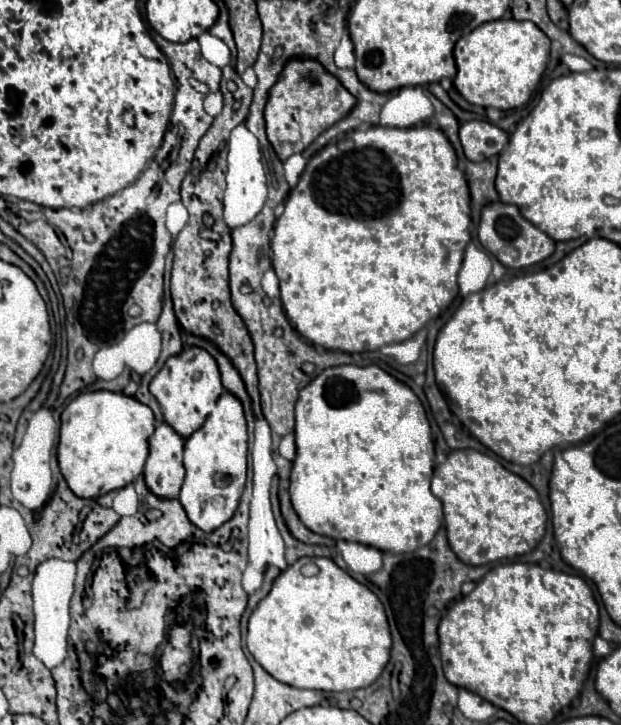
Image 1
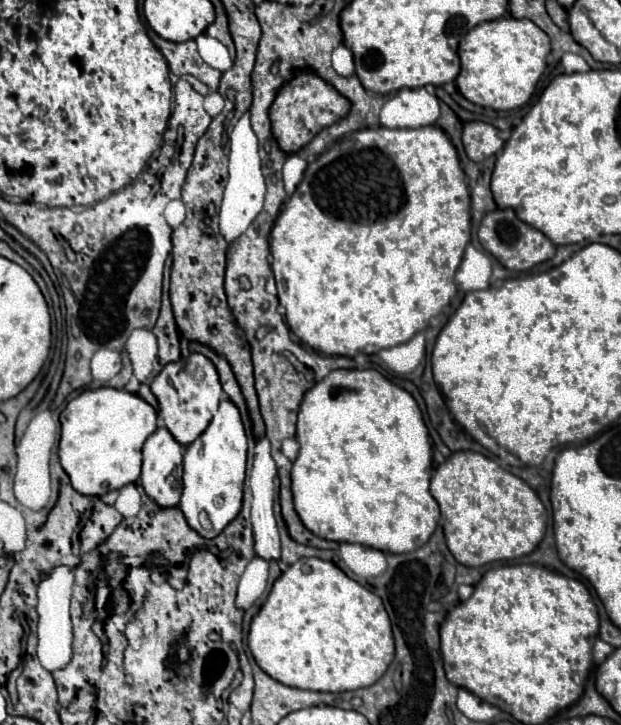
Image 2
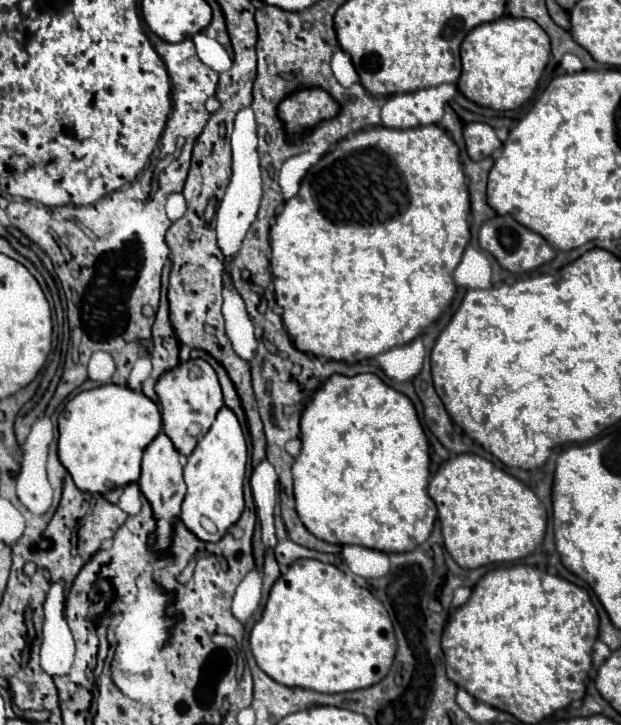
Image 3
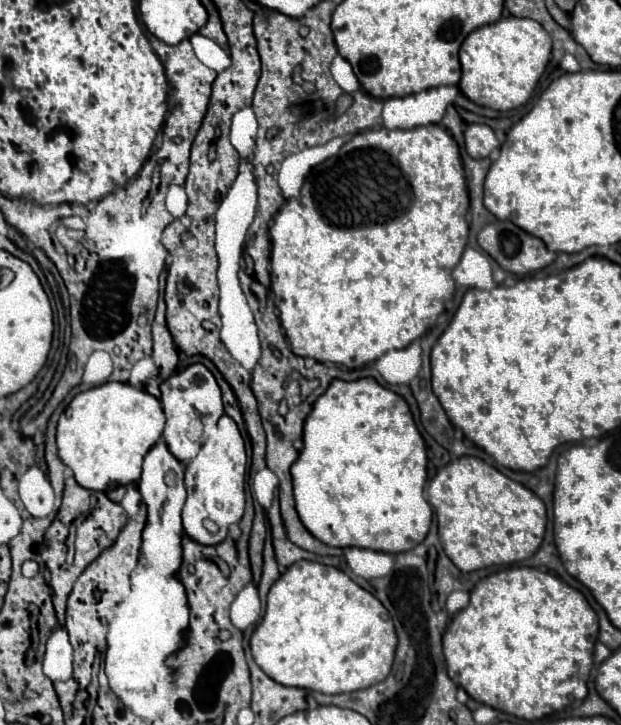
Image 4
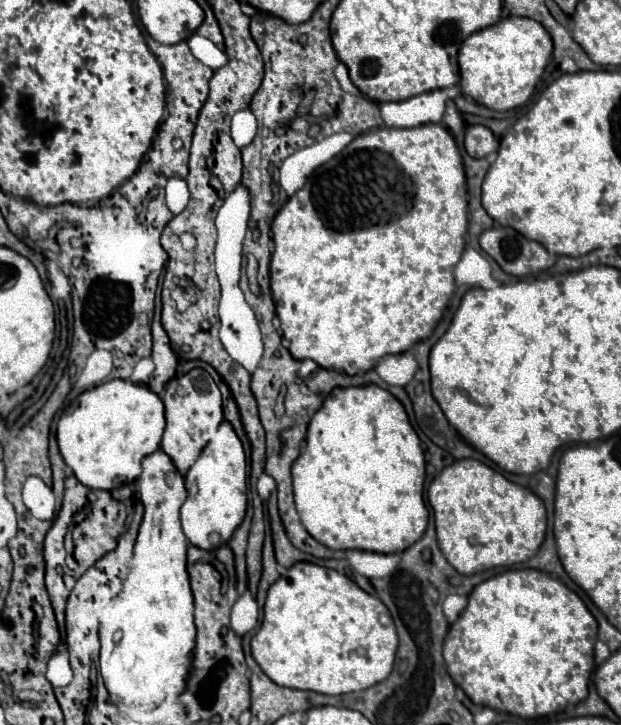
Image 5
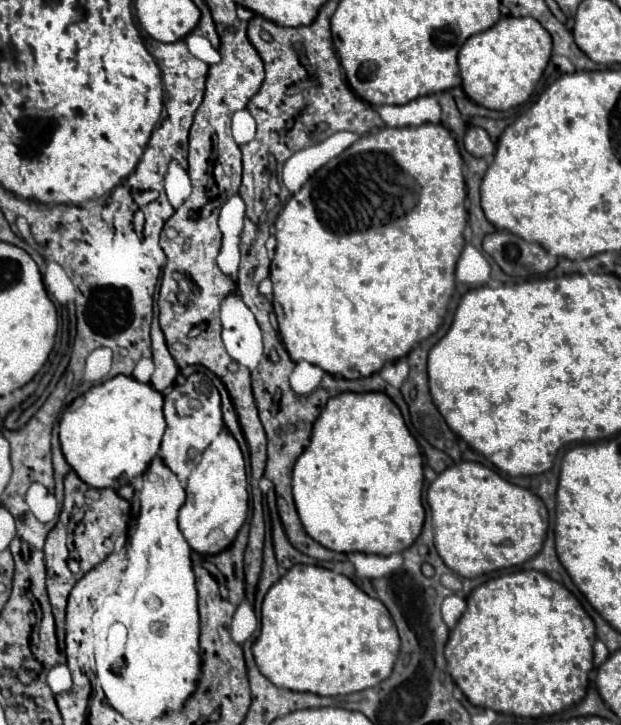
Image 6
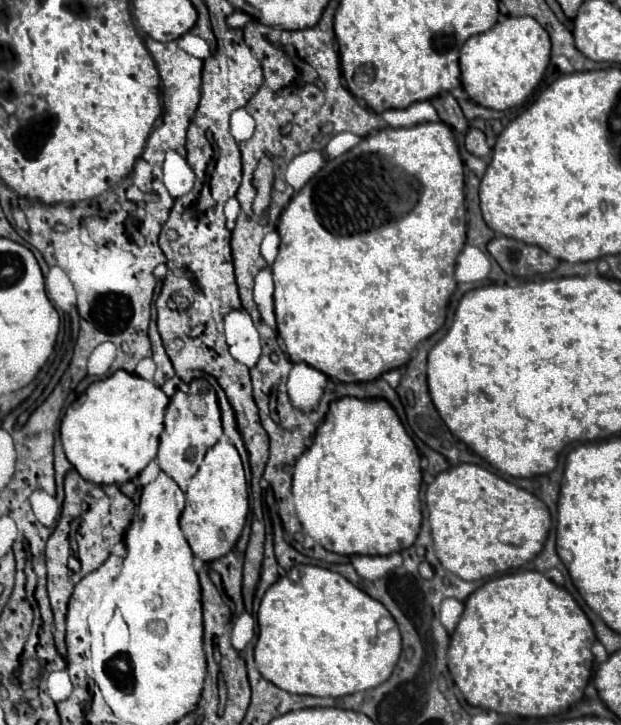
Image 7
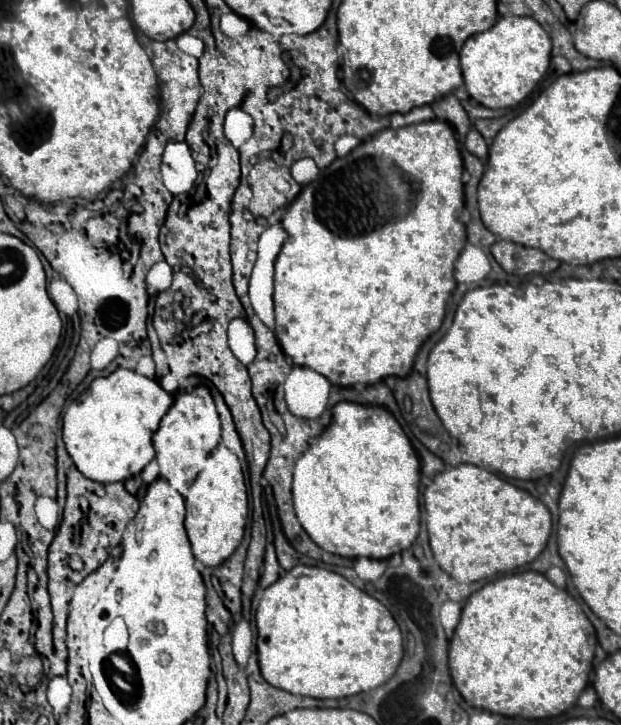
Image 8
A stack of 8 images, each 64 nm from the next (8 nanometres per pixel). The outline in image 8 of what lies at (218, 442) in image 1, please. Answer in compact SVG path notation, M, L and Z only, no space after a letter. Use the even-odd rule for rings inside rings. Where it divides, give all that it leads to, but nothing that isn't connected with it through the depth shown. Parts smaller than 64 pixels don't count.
M218 446L206 460L204 470L186 492L186 532L192 554L204 566L220 566L242 542L248 520L248 492L238 456L226 446Z

